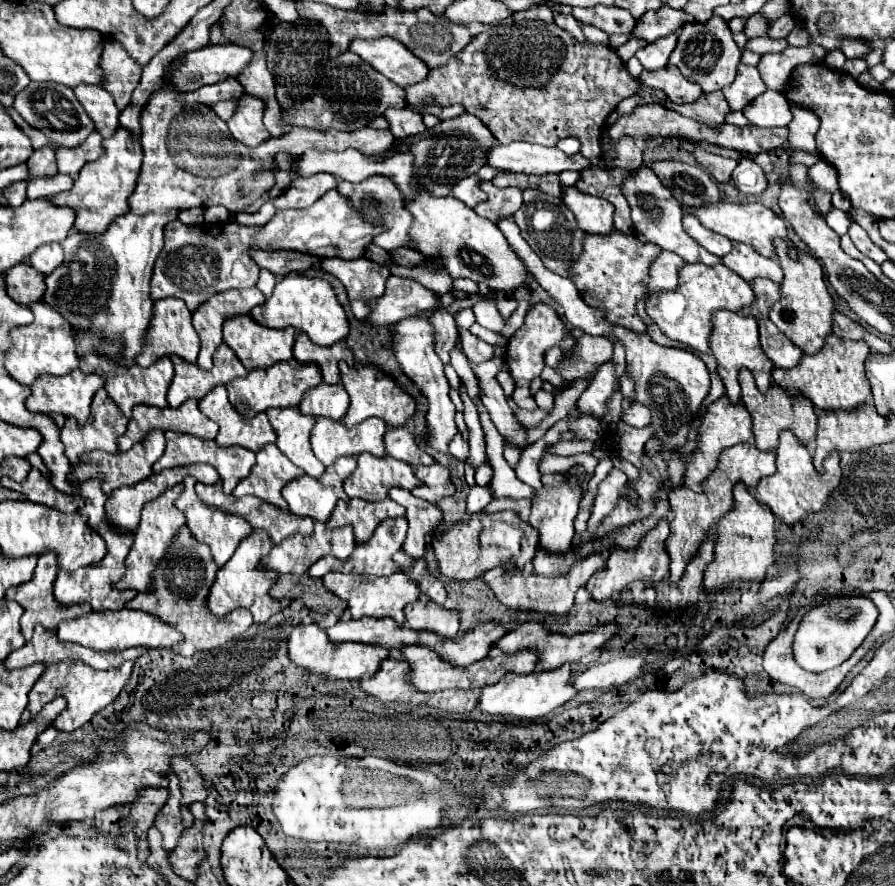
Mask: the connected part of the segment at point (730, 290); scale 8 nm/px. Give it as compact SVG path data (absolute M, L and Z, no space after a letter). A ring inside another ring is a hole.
M700 262L684 264L680 268L678 278L680 284L676 290L658 292L646 300L646 314L670 340L682 342L692 350L708 352L708 336L712 332L712 312L720 308L738 312L744 306L752 304L754 292L750 284L744 282L744 278L732 274L732 270L728 270L722 262L716 266L700 266Z

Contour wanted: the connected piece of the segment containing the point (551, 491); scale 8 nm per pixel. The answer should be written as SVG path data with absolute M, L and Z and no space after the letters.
M570 472L562 474L564 480L560 486L542 486L536 490L536 498L532 498L532 512L530 512L530 524L540 532L540 546L548 552L564 554L570 550L572 536L574 536L574 518L580 508L580 500L584 498L584 492L578 486L570 484Z

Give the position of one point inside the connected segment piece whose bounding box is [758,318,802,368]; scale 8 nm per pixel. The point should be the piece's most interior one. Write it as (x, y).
(776, 346)

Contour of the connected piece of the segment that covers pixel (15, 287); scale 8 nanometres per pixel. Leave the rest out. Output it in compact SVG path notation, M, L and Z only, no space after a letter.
M20 262L20 266L6 272L6 286L10 298L26 306L44 296L44 276L26 262Z

